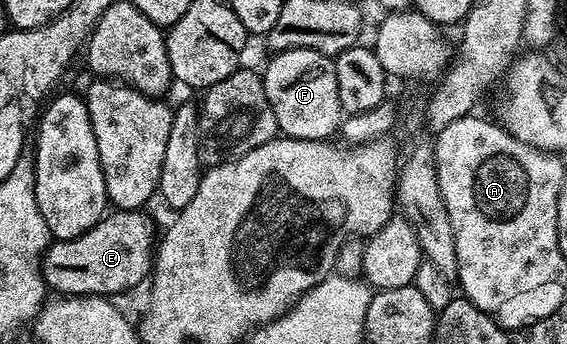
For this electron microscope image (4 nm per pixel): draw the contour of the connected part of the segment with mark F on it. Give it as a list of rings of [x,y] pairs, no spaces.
[[[287,49],[272,58],[263,70],[263,78],[278,132],[290,139],[332,140],[343,118],[333,59],[315,49]]]

